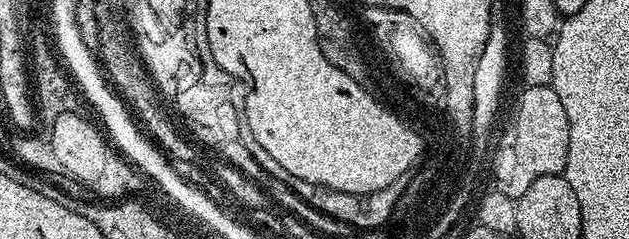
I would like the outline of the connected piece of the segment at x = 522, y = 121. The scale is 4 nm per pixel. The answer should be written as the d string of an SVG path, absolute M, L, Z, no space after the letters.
M535 85L522 99L519 117L515 120L510 134L502 143L502 151L497 152L497 170L492 175L493 184L504 195L517 199L541 179L544 175L562 175L566 172L568 159L568 115L564 115L564 103L560 103L560 95L556 95L553 85Z

